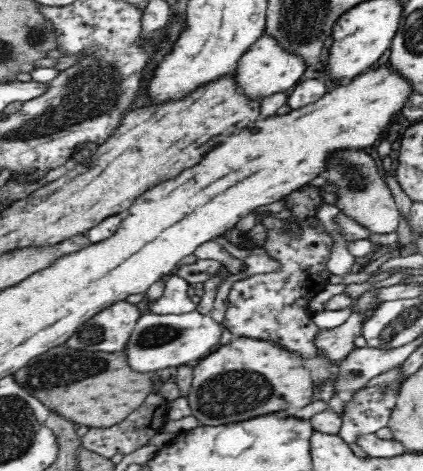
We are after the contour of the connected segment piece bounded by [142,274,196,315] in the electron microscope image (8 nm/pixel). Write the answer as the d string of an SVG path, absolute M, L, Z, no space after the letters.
M172 274L166 278L164 294L160 300L151 304L144 303L142 308L148 307L147 312L168 315L194 312L196 304L190 299L190 285L184 278Z

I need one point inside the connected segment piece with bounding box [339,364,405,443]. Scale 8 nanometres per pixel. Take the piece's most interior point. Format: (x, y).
(369, 410)

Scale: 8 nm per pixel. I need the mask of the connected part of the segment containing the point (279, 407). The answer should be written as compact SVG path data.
M238 337L229 343L221 345L208 356L198 361L193 367L193 379L189 386L188 400L192 416L196 417L199 425L221 426L238 423L262 414L278 413L279 411L298 411L312 402L313 384L310 373L298 363L299 356L293 356L287 350L282 350L273 342L256 338Z

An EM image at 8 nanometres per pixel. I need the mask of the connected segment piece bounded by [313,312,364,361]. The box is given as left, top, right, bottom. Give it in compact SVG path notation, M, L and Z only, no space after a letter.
M356 312L350 314L350 318L330 330L318 329L317 336L313 338L313 344L317 355L325 356L329 361L339 361L354 348L354 337L361 334L361 326L364 320L362 315Z

